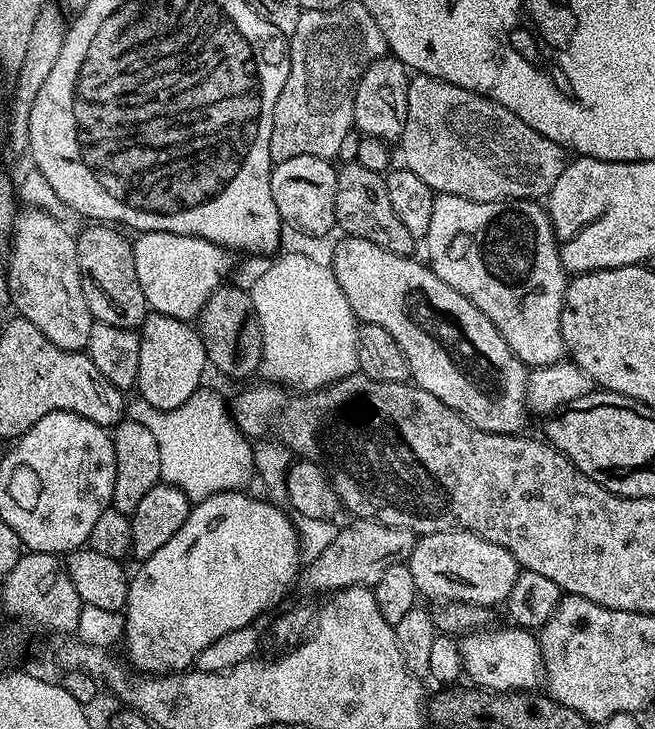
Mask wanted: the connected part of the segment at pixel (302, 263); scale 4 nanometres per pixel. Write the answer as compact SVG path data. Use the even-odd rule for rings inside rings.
M288 252L285 256L277 255L272 265L250 285L254 310L258 314L258 326L262 330L262 358L260 359L259 375L265 381L281 386L287 386L292 390L313 393L317 388L324 388L332 384L335 380L341 380L347 376L357 375L360 363L358 362L358 350L356 349L356 334L358 331L358 321L356 315L352 313L350 302L346 302L346 294L342 294L342 286L338 286L338 278L327 263L319 264L312 256L307 256L304 252Z

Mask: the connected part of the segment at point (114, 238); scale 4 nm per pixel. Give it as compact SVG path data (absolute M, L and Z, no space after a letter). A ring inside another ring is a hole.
M96 222L87 226L76 236L76 249L82 294L86 294L86 306L90 306L93 321L106 323L111 328L139 329L150 309L146 294L142 294L142 286L138 286L138 270L134 270L133 241L127 240L123 231L108 224Z

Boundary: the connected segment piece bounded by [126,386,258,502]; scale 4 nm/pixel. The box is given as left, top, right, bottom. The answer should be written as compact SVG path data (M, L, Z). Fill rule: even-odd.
M207 386L201 387L177 409L162 410L136 398L126 408L131 419L142 422L158 442L160 478L186 494L189 502L199 502L219 492L238 492L247 489L257 464L252 457L249 437L238 430L229 405Z

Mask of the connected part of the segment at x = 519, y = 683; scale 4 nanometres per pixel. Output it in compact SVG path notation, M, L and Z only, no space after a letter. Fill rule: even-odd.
M507 626L508 628L489 627L487 630L470 632L459 641L463 671L471 683L489 692L532 692L545 683L544 655L540 653L539 639L529 629Z

